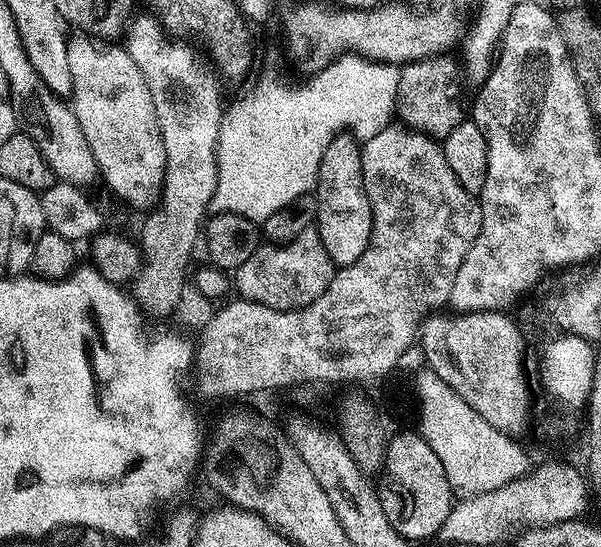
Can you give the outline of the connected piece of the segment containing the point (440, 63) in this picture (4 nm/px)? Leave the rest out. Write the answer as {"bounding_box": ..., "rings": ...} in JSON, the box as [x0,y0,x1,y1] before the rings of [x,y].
{"bounding_box":[396,54,465,140],"rings":[[[440,54],[426,60],[412,60],[410,64],[399,68],[399,81],[402,82],[403,88],[398,88],[396,105],[400,117],[411,122],[413,128],[438,140],[447,137],[465,119],[465,104],[463,108],[459,86],[459,68],[451,58],[450,55]]]}

